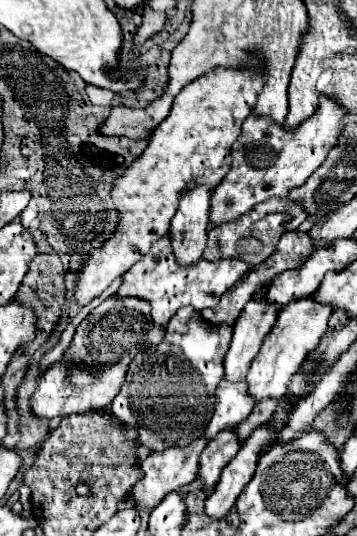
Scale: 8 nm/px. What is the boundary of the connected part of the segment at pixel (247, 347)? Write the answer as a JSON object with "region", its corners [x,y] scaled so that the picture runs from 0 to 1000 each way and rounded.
{"region":[[[739,537],[739,545],[717,545],[717,560],[700,560],[683,571],[683,582],[661,593],[644,653],[627,668],[633,709],[678,713],[689,705],[739,627],[756,619],[784,582],[784,567],[751,567],[751,560],[739,560],[745,541],[751,537]]]}

